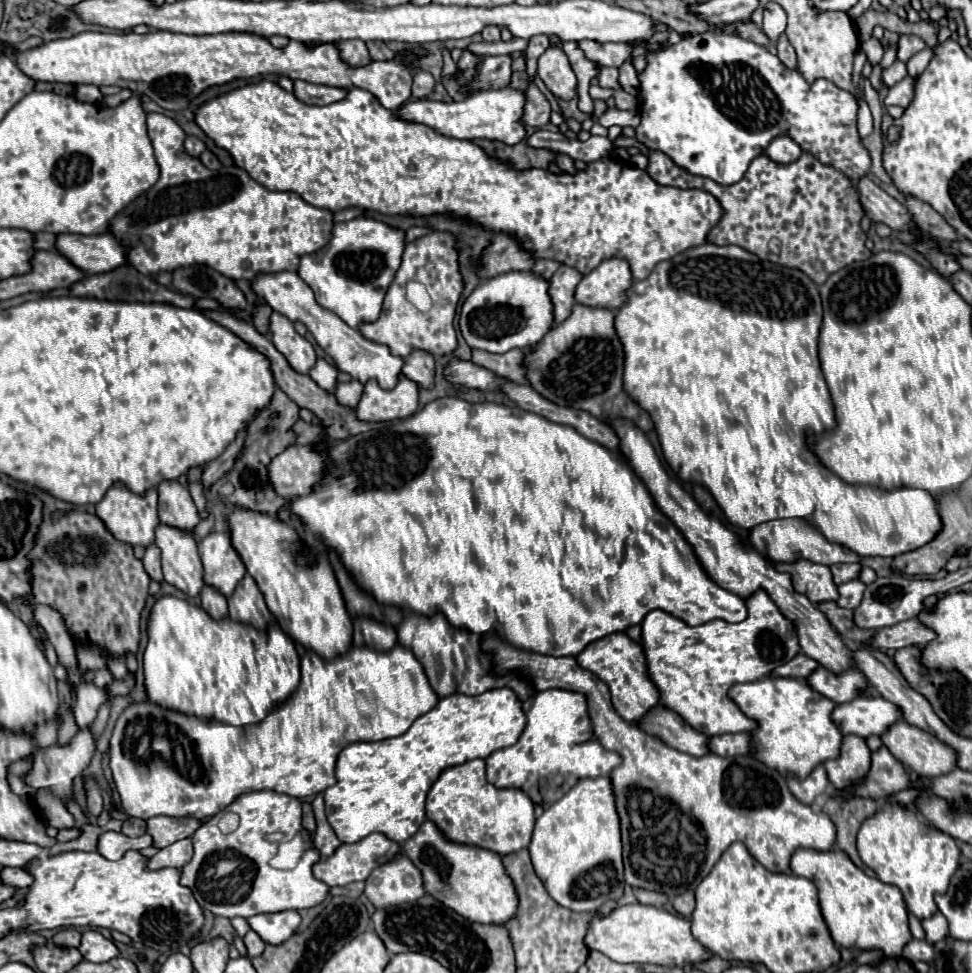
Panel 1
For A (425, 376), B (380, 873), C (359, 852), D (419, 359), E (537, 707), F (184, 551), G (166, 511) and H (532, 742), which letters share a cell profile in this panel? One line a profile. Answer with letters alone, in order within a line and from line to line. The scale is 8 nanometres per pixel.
A D
B
C
E H
F
G

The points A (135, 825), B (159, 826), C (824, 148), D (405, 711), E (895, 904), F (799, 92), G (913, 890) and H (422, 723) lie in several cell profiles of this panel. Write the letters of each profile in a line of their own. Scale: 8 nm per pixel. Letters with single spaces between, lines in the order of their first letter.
A
B
C F
D
E
G
H

